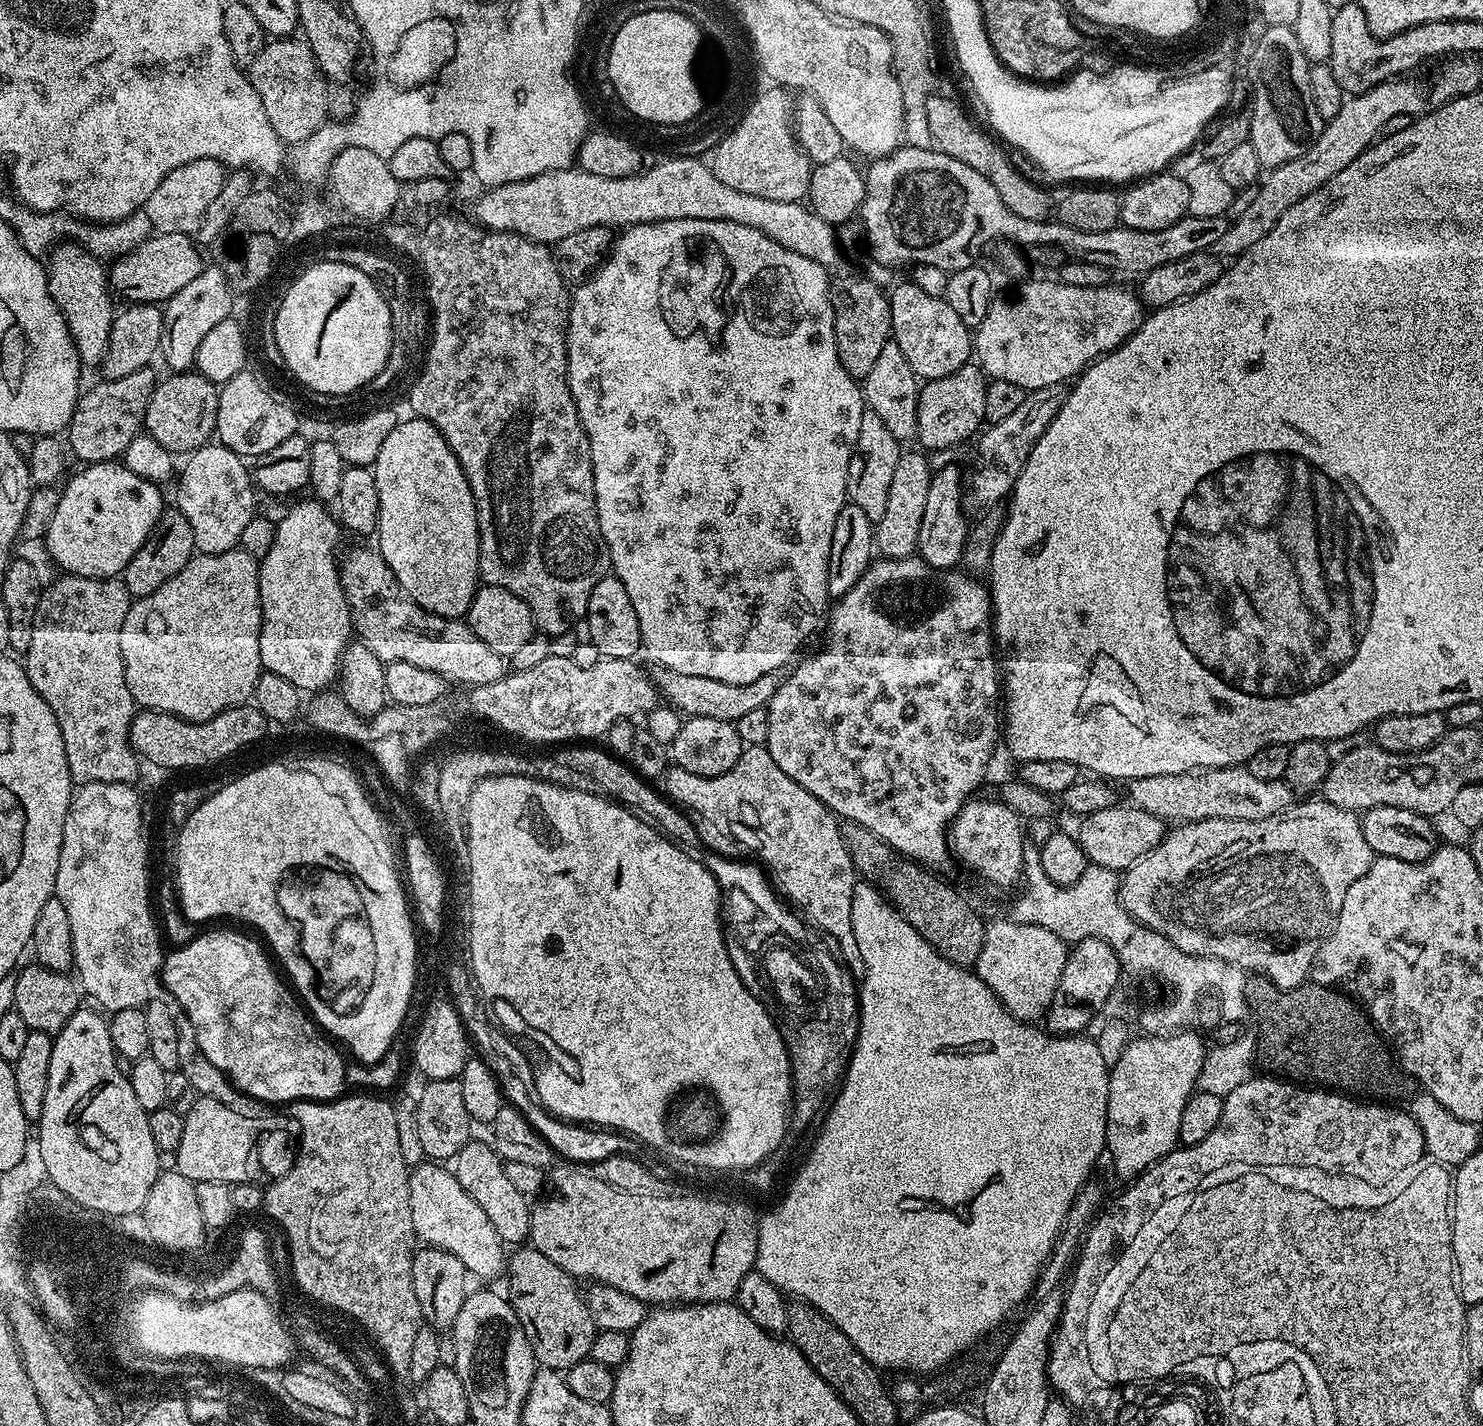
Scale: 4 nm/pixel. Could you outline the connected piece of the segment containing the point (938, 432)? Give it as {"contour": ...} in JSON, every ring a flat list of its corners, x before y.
{"contour":[[972,362,962,365,946,378,927,381,921,387,918,398,916,440,919,447,924,450,952,450,956,448,955,444,960,444,963,440,971,441,985,423,984,415,988,412,987,383,989,381,983,371]]}

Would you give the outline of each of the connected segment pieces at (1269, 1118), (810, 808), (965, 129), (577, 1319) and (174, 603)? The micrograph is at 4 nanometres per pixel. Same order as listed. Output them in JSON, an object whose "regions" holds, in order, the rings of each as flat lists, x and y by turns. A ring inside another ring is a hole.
{"regions":[[[1271,1079,1270,1083,1266,1084,1262,1082,1258,1083,1244,1083,1243,1086,1238,1086,1238,1090,1230,1090,1230,1094,1224,1097,1224,1109,1222,1110,1222,1118,1218,1122,1218,1126,1214,1126,1214,1134,1210,1134,1210,1138,1206,1138,1203,1142,1198,1142,1197,1144,1189,1144,1187,1146,1177,1147,1175,1152,1171,1152,1169,1156,1164,1156,1157,1162,1157,1164,1150,1165,1141,1176,1137,1176,1135,1180,1131,1181,1127,1185,1128,1188,1124,1193,1119,1193,1115,1197,1122,1206,1122,1208,1128,1208,1130,1210,1130,1218,1124,1220,1124,1222,1116,1222,1116,1216,1112,1216,1116,1212,1116,1207,1109,1203,1106,1210,1101,1211,1097,1215,1094,1223,1089,1227,1087,1236,1084,1237,1082,1243,1078,1248,1078,1259,1075,1261,1074,1267,1070,1272,1070,1280,1072,1278,1072,1285,1066,1288,1066,1295,1064,1298,1064,1312,1060,1315,1060,1320,1076,1320,1076,1316,1081,1316,1084,1313,1086,1306,1097,1299,1098,1293,1103,1291,1102,1289,1102,1278,1106,1278,1114,1271,1114,1262,1116,1261,1118,1255,1118,1244,1116,1248,1116,1240,1119,1242,1127,1242,1138,1238,1138,1222,1142,1222,1142,1210,1146,1218,1150,1218,1150,1214,1154,1208,1158,1206,1163,1206,1167,1204,1172,1204,1173,1202,1182,1202,1190,1195,1190,1190,1198,1190,1200,1186,1200,1180,1204,1180,1204,1176,1216,1177,1221,1169,1228,1168,1233,1165,1234,1162,1241,1162,1245,1164,1279,1164,1279,1163,1295,1163,1295,1164,1315,1164,1320,1163,1320,1167,1335,1167,1337,1169,1343,1169,1344,1172,1355,1173,1358,1176,1363,1176,1366,1180,1372,1181,1382,1181,1388,1179,1388,1176,1392,1176,1393,1172,1399,1171,1400,1168,1407,1165,1419,1165,1421,1161,1425,1159,1426,1153,1424,1151,1424,1139,1420,1133,1420,1127,1418,1122,1414,1122,1411,1111,1404,1110,1404,1112,1395,1112,1395,1107,1389,1106,1384,1102,1365,1102,1360,1098,1340,1097,1338,1094,1332,1093,1322,1093,1321,1095,1309,1095,1308,1093,1298,1091,1298,1084,1291,1083,1285,1079]],[[764,746,745,747,738,762,734,762,726,774,717,776,699,776,690,774,690,770,669,767,662,777,662,784,667,799,686,810,705,849,712,848,708,850,725,858,755,858,759,861,770,877,772,888,789,905,792,903,798,911,805,912,826,935,833,936,840,947,842,960,844,955,847,971,853,977,863,977,862,954,858,954,858,942,854,942,854,926,850,922,850,902,854,898,858,873,840,833,841,821,835,812,814,798,814,794,798,786,790,774,785,774]],[[941,94,931,96,926,102,926,122,930,122,933,145,950,158,958,158,958,162,966,162,966,166,970,166,970,170,978,170,978,174,982,174,982,178,986,178,990,182,990,186,994,186,994,190,998,190,1002,202,1006,202,1006,206,1010,210,1014,210,1014,214,1031,220,1047,220,1053,215,1054,196,1052,200,1051,194,1046,189,1039,188,1032,180,1027,180,1008,161,1007,154,1003,152,1005,149,991,135,988,137,960,109,958,101,951,100,948,96,941,96]],[[520,1246,516,1252,507,1257,506,1277,508,1276,507,1299,512,1301,514,1314,518,1314,518,1322,526,1334,526,1342,530,1342,530,1350,534,1350,534,1358,541,1369,552,1369,561,1374,567,1373,569,1368,573,1368,578,1362,589,1359,594,1346,594,1338,598,1331,592,1311,588,1308,588,1301,576,1289,577,1281,562,1271,546,1254,539,1252,537,1248,531,1246]],[[235,547,217,556,194,558,190,562,186,562,186,566,182,566,182,570,178,570,178,574,174,574,174,578,170,578,170,582,162,582,162,586,158,586,158,590,154,590,154,594,146,594,129,603,126,622,122,622,122,662,126,670,126,686,130,686,133,700,141,709,149,712,165,712,195,724,206,722,210,718,222,714,227,708,249,703,253,699,255,686,258,685,262,671,260,663,261,622,260,565,255,558,241,552,239,547]]]}

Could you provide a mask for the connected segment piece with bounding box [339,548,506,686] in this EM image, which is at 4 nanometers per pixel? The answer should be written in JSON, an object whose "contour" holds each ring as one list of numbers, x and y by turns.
{"contour":[[352,548,348,557,339,561,339,566,342,590,346,594,348,609,352,611,355,635,366,647,374,650,374,654,385,666,394,662,410,662,410,666,418,666,422,670,438,674,446,682,452,683,453,680,456,684,464,684,463,686,498,682,506,675,505,657,490,650,490,646,486,646,486,642,482,642,482,638,478,638,478,634,474,634,463,619,435,616,433,612,428,612,414,603,406,594,406,590,402,590,398,578,394,578,394,570,386,566,379,551]]}

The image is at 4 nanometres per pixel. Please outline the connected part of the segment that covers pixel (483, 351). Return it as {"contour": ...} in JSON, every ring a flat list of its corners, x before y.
{"contour":[[436,216,429,222,420,232,423,239,424,247,424,264,427,265,428,276,431,276,432,285,432,300,436,303,437,310,437,332,435,348,432,348,432,356,428,361,427,376,420,380,419,387,416,388,415,395,411,399,407,399,407,406,412,407,417,417,426,422,433,424,442,434,442,438,446,438,446,442,450,446,450,450,458,458,458,462,462,466,462,470,466,474,466,482,470,486,470,490,474,494,474,502,476,503,476,513,478,514,478,530,480,531,480,578,484,584,490,586,498,586,502,590,510,590,510,594,518,594,518,598,522,598,522,602,526,602,526,606,530,606,530,614,532,615,532,623,539,631,545,632,547,636,559,638,564,636,576,623,583,621,588,615,588,603,590,602,590,594,594,590,594,586,598,586,600,579,610,572,610,561,608,559,608,547,602,538,602,530,598,526,598,518,596,517,596,495,594,494,594,474,592,473,592,459,590,458,590,442,586,430,582,426,582,422,578,418,578,410,574,398,570,394,570,386,568,385,568,305,570,303,570,288,566,283,563,274,558,270,556,265,555,255,550,251,549,245,541,244,538,240,529,240,527,236,518,236,514,232,490,232,477,226,471,219,459,220,456,216]]}

